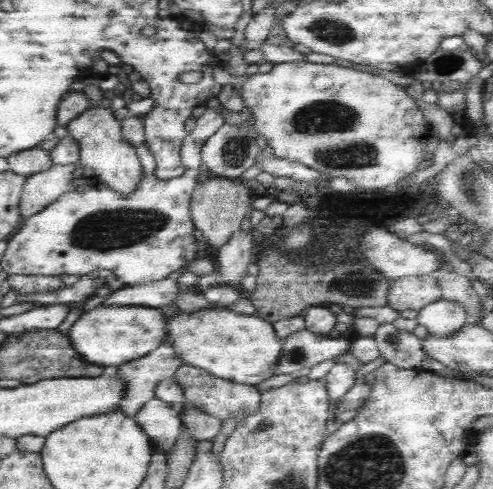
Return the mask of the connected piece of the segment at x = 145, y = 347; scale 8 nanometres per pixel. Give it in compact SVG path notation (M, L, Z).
M99 305L82 313L67 332L66 338L82 361L111 370L158 348L164 337L164 327L161 326L163 318L157 309Z

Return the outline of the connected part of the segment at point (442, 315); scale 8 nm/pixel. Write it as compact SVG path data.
M440 298L418 310L416 319L427 328L428 332L441 336L458 330L466 323L467 312L463 304Z

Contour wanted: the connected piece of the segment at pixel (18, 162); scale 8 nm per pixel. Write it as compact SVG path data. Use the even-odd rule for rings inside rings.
M39 146L8 154L9 169L22 176L32 176L48 170L52 165L50 151Z

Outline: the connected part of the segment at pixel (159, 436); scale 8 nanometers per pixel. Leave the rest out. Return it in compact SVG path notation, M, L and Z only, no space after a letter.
M154 397L144 404L135 421L150 439L153 451L170 460L183 431L182 421L176 415L175 408Z

